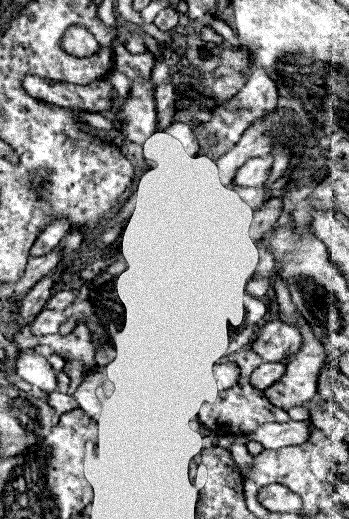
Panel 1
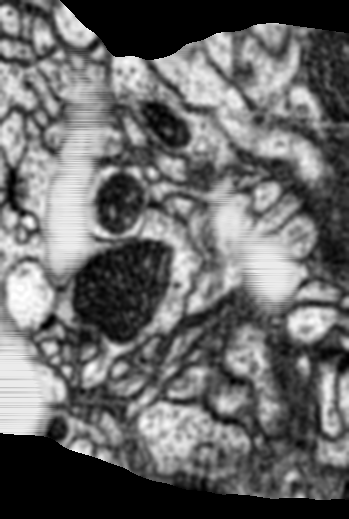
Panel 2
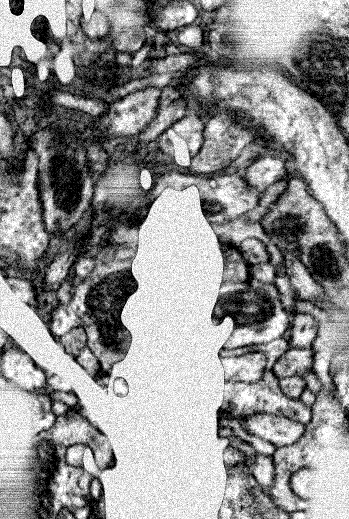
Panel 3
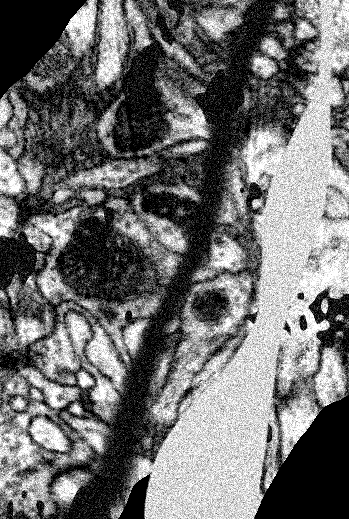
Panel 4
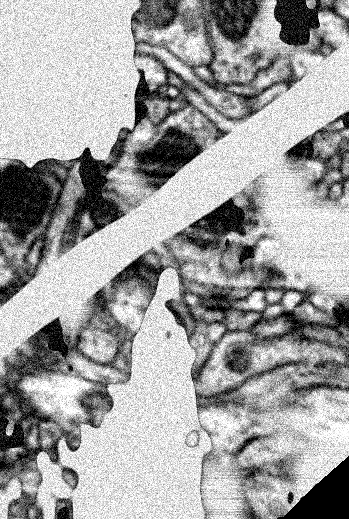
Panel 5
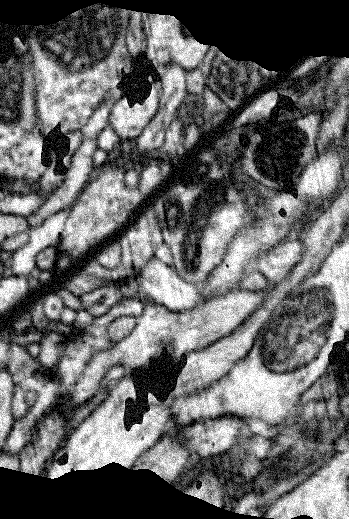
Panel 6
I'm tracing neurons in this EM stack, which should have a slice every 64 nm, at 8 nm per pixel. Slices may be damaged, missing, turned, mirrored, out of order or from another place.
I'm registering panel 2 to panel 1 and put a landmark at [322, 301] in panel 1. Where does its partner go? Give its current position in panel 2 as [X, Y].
[154, 107]

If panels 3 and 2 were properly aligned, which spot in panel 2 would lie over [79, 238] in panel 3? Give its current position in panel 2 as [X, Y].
[175, 364]

